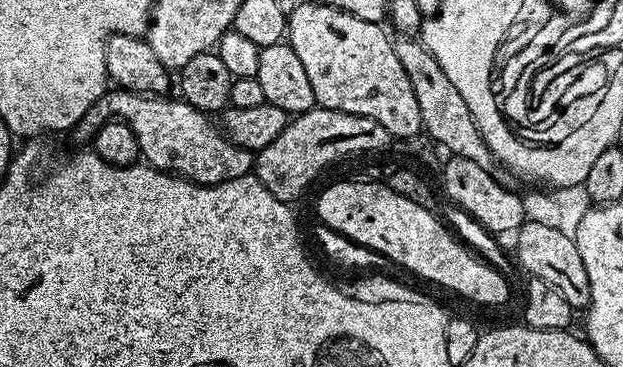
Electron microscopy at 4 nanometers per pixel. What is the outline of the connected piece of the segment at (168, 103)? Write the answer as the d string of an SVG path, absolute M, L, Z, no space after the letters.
M121 88L107 89L105 101L122 102L121 117L132 128L138 141L138 149L149 165L164 170L167 174L176 174L201 186L215 186L228 180L236 180L240 176L251 173L254 168L255 155L249 150L232 144L230 139L217 125L212 123L211 115L203 110L192 108L192 104L182 101L178 96L143 96L134 94L131 90Z

